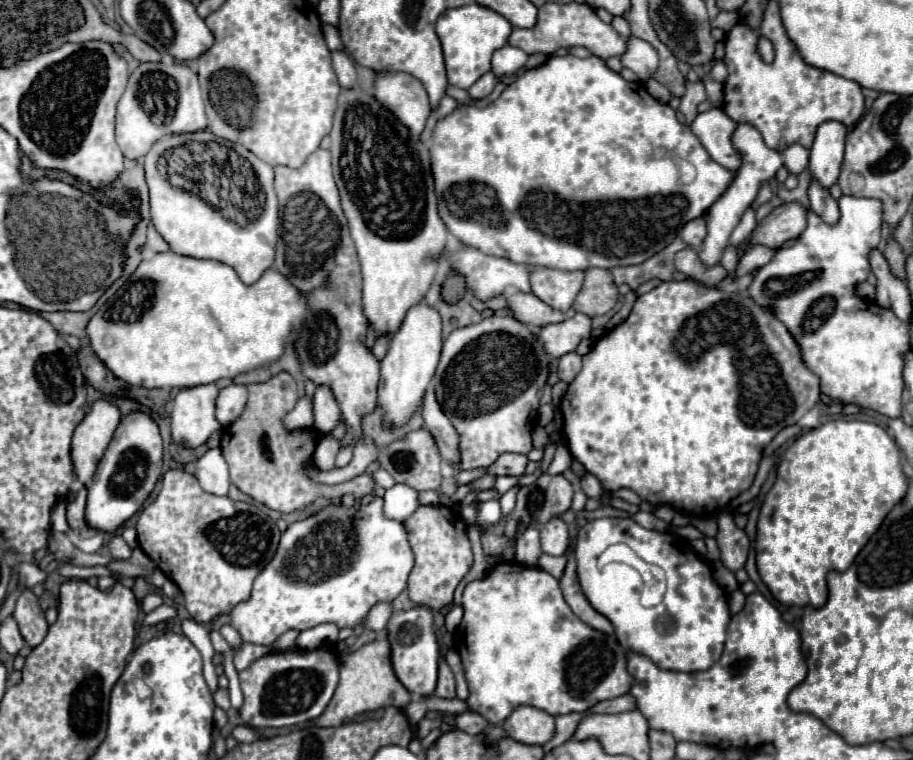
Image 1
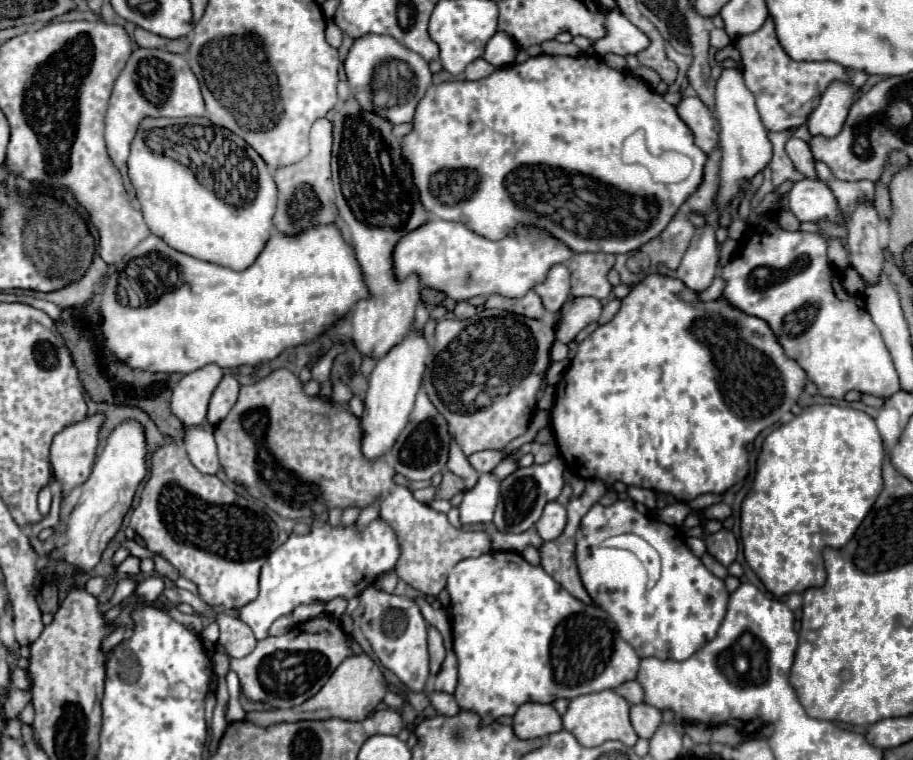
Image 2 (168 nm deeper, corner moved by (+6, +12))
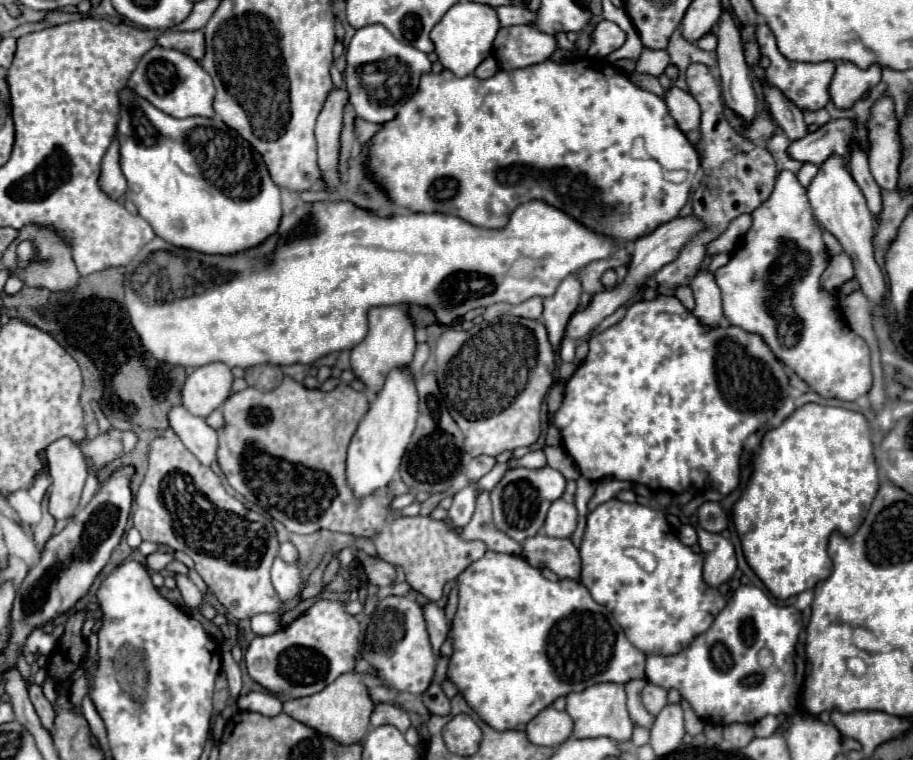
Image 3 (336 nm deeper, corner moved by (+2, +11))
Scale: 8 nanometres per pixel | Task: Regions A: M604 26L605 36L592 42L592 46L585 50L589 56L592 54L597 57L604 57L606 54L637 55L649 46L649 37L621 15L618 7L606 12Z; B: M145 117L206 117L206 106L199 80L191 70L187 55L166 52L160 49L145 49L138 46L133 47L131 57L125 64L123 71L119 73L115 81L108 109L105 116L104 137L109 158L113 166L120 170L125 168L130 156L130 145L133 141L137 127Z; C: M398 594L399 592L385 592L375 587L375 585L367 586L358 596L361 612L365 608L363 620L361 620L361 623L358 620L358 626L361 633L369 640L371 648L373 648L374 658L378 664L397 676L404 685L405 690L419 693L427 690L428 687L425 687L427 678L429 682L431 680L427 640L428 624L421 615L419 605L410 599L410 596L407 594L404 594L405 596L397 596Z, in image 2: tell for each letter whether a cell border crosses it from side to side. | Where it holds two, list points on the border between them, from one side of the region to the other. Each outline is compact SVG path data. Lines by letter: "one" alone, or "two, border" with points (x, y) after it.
A: one
B: one
C: one

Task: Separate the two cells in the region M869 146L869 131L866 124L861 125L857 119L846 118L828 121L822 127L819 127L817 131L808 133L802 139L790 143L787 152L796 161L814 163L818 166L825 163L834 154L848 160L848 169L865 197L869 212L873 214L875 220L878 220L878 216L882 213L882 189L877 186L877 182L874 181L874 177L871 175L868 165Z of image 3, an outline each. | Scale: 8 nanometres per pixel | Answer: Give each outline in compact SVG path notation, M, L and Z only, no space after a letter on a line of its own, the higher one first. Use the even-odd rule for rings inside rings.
M833 119L817 131L790 143L787 152L796 161L820 166L834 154L848 160L851 146L856 144L869 152L869 131L866 124L861 125L857 119Z
M857 144L851 146L848 169L865 197L869 212L873 214L875 220L878 220L878 216L882 213L882 189L877 186L871 175L868 152Z

